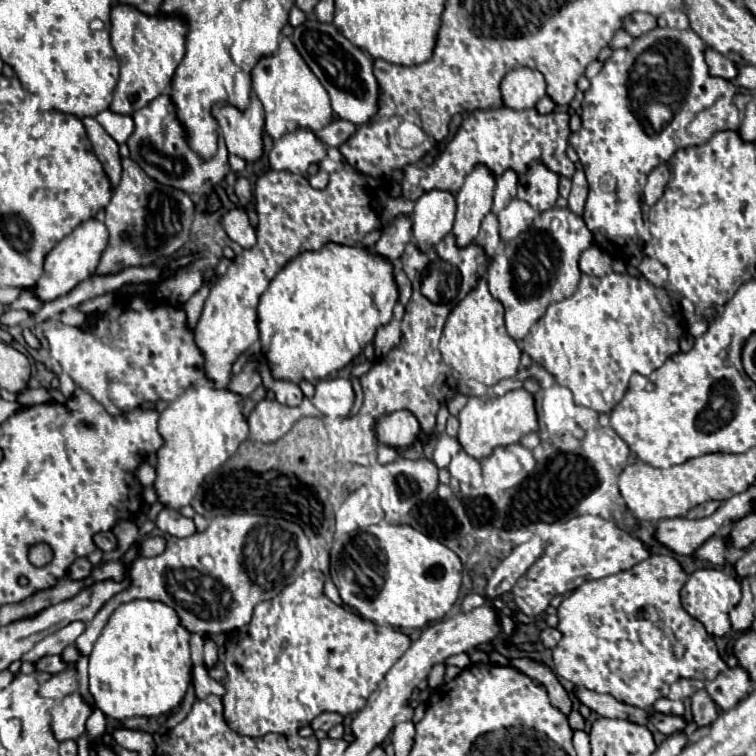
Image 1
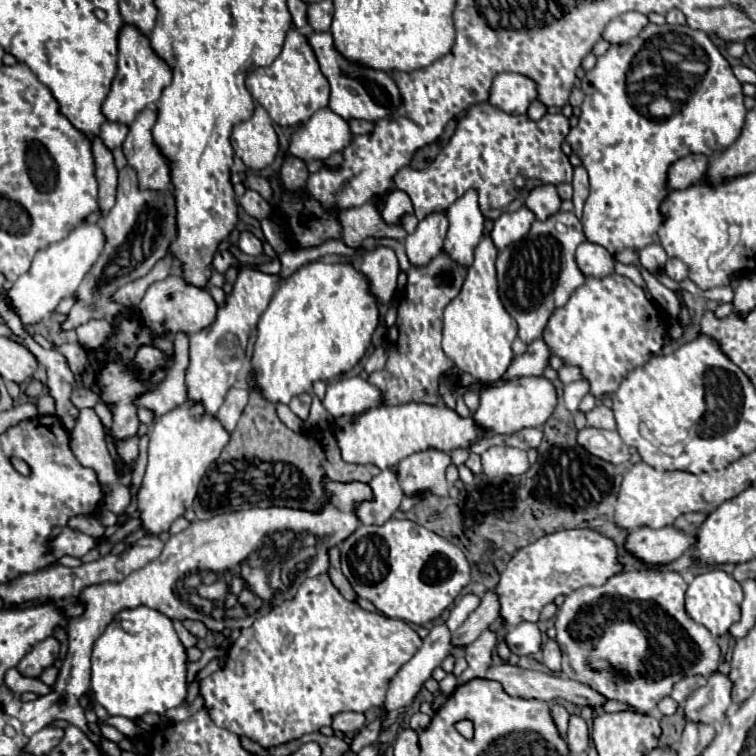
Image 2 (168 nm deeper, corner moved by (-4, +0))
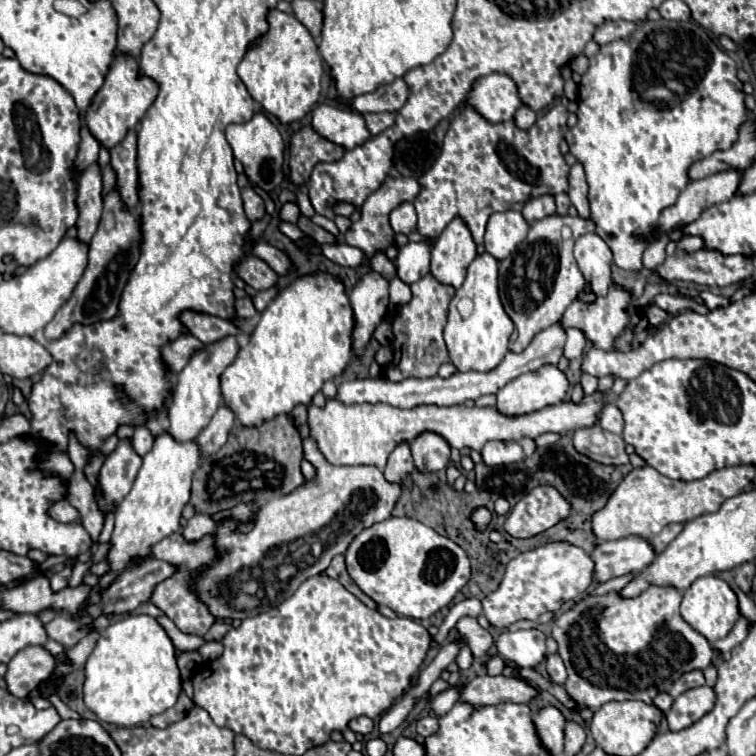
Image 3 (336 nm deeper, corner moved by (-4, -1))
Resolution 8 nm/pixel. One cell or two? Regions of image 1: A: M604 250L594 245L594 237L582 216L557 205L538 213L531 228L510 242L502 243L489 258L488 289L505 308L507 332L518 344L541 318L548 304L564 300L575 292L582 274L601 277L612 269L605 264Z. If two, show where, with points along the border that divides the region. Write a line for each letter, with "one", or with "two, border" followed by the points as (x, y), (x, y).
A: two, border (593, 245), (579, 257), (578, 267), (582, 273)

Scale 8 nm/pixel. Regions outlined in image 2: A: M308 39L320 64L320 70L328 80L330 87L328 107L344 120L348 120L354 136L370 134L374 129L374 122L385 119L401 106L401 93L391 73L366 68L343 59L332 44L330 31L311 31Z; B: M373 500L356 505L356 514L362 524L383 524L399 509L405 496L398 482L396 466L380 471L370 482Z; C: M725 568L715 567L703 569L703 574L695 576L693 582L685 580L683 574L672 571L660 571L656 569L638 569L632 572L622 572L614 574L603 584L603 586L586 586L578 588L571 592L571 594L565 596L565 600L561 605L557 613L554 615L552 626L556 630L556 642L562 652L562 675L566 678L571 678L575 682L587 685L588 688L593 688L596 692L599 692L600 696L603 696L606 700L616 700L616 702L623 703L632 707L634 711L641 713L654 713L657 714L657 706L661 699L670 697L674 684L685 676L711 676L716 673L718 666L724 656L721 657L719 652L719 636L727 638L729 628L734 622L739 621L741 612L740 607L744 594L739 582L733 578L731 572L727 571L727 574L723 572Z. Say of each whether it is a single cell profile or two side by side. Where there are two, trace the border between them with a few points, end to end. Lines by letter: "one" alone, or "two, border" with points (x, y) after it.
A: two, border (348, 121), (352, 118), (357, 118), (370, 120), (373, 123)
B: one
C: two, border (688, 582), (683, 597), (686, 613), (718, 640)

